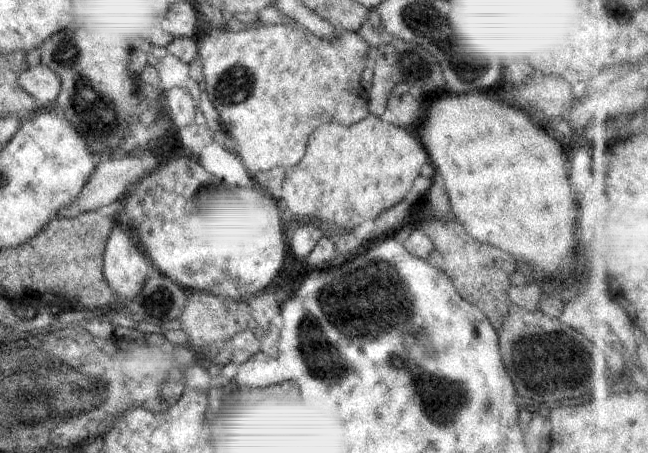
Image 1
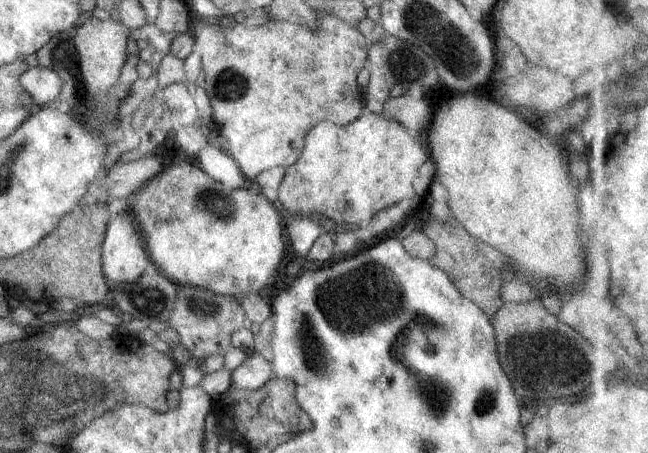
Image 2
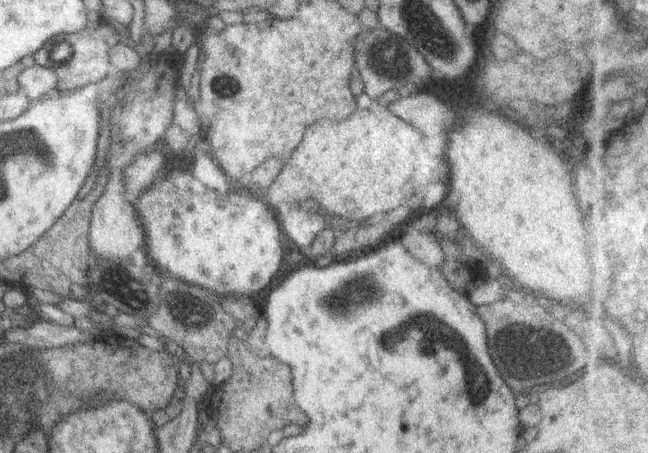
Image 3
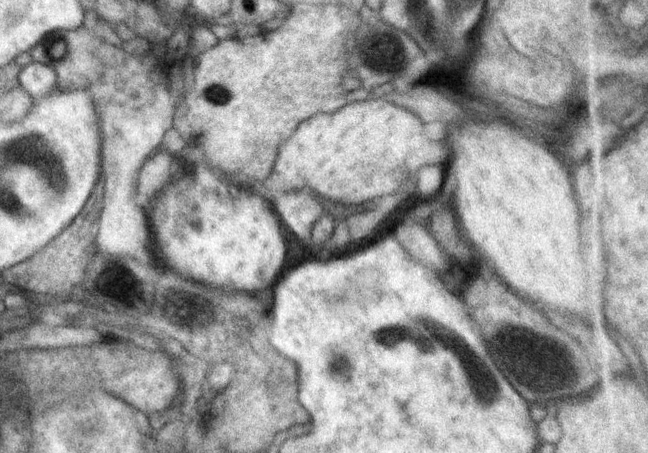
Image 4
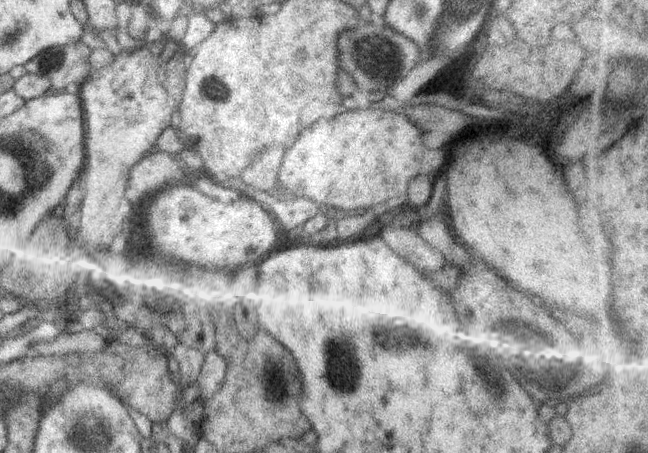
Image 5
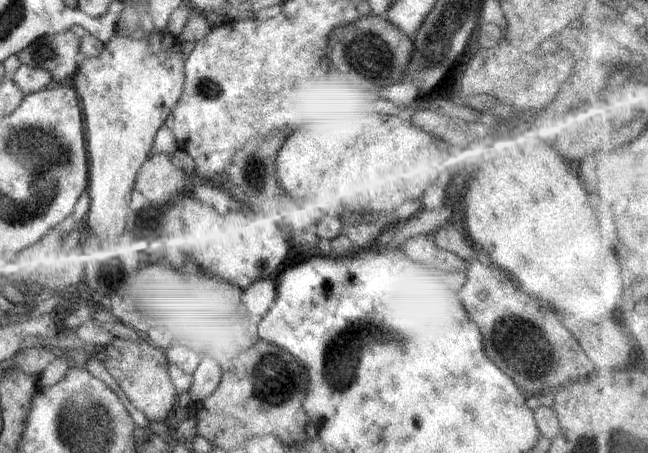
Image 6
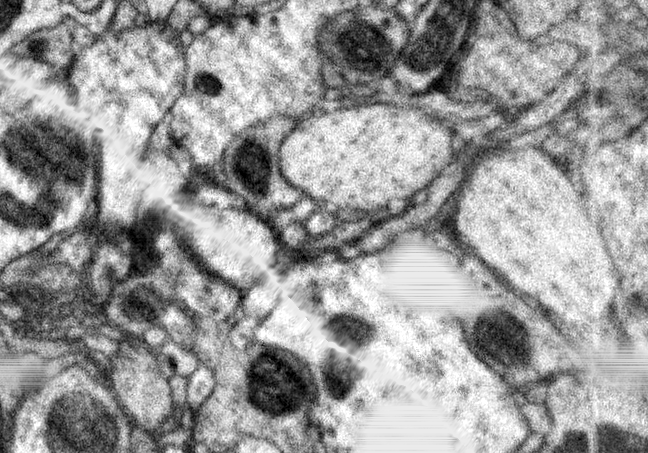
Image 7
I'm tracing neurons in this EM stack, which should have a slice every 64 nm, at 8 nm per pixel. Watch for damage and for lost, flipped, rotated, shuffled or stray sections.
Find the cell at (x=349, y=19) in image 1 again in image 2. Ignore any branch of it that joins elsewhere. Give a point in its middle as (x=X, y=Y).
(x=351, y=11)

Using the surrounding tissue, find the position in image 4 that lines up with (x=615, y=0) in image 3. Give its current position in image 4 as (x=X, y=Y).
(x=605, y=7)

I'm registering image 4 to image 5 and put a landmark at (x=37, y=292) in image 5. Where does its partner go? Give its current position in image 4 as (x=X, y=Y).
(x=41, y=287)

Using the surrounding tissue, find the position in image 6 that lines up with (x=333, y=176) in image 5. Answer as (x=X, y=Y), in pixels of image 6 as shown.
(x=330, y=182)

